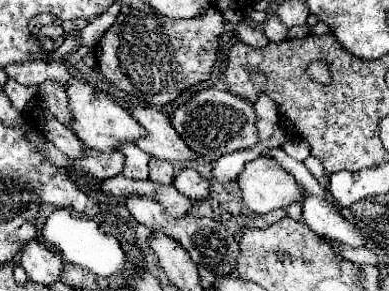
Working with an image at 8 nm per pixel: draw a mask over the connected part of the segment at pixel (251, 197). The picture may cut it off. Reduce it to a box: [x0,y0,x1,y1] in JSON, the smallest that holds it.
[237,156,303,214]

